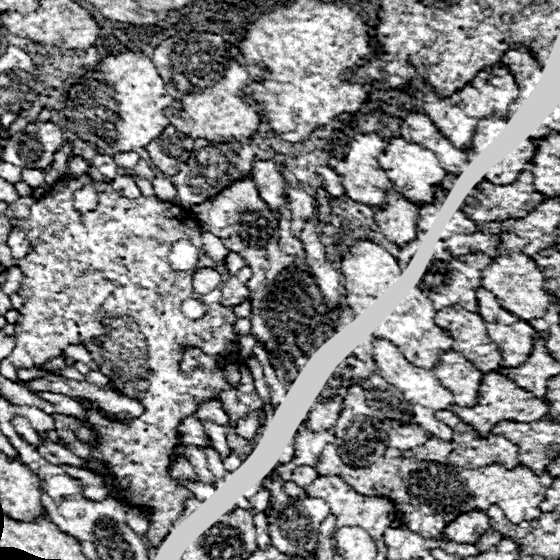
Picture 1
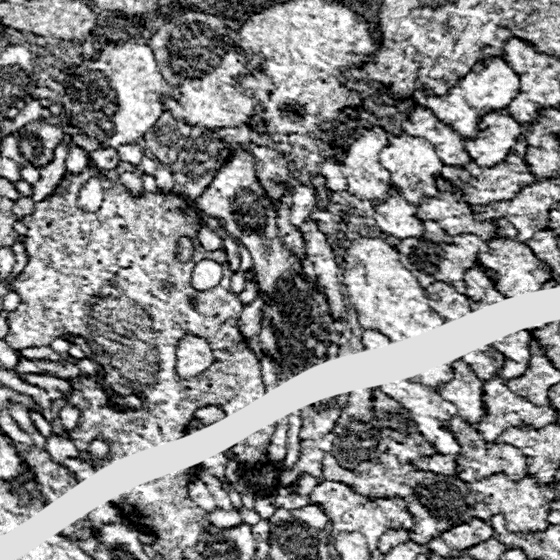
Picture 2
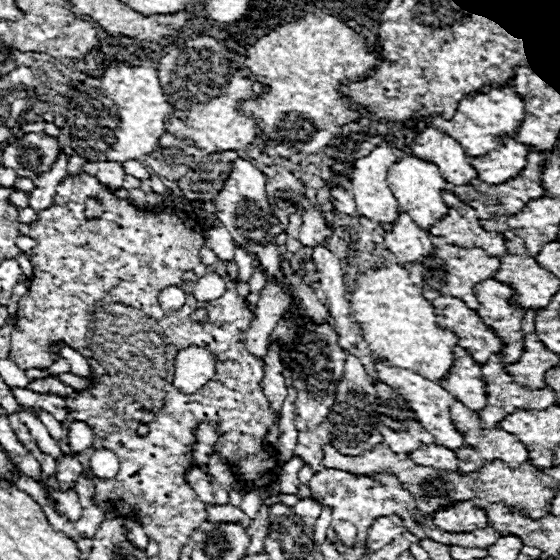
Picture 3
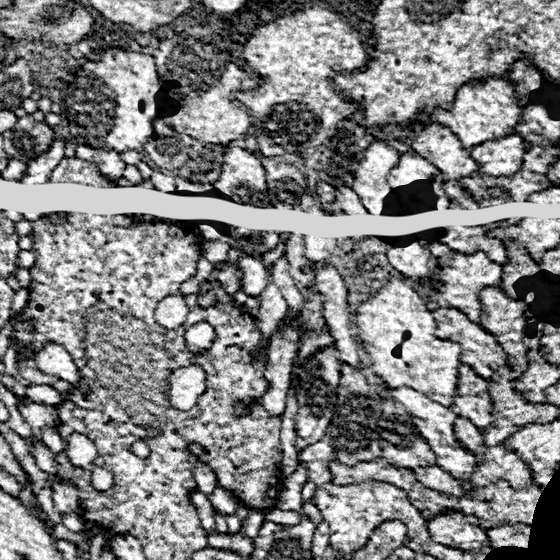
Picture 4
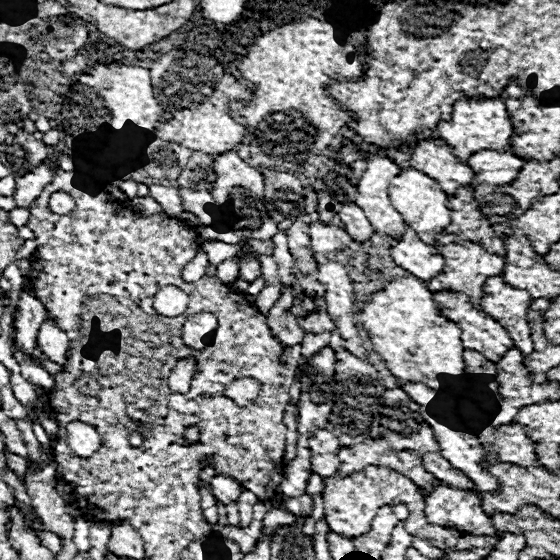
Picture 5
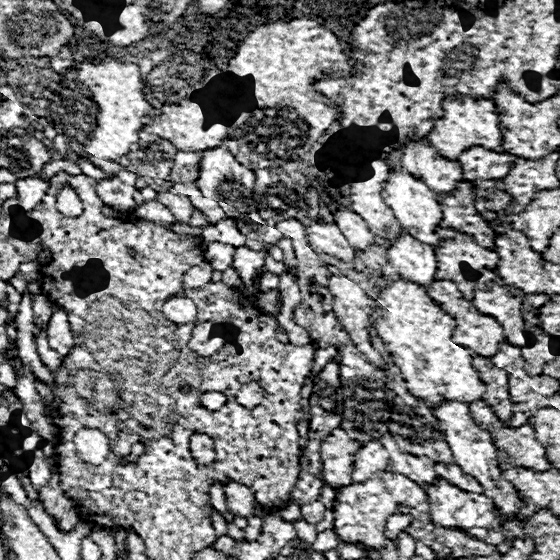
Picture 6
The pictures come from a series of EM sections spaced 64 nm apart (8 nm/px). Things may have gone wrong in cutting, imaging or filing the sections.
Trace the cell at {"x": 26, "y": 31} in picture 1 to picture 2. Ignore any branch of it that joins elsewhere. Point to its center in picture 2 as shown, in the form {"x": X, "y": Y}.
{"x": 50, "y": 13}

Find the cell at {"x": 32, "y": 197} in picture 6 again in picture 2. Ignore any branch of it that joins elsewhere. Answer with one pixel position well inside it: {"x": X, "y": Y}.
{"x": 52, "y": 176}

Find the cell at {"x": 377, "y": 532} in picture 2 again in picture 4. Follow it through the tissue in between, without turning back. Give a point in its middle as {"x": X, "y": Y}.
{"x": 353, "y": 512}

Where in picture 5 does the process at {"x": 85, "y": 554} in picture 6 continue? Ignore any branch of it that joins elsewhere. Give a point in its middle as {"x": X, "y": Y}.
{"x": 83, "y": 526}

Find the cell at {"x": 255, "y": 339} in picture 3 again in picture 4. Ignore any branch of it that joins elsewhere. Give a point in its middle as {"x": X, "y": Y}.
{"x": 272, "y": 310}

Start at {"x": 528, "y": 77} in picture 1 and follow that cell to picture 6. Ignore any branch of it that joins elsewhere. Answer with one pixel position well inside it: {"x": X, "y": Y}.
{"x": 530, "y": 130}

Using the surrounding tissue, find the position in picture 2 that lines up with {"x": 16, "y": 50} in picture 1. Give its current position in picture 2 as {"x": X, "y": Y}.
{"x": 18, "y": 41}

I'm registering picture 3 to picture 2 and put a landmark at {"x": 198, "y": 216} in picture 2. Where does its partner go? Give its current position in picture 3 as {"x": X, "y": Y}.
{"x": 204, "y": 230}

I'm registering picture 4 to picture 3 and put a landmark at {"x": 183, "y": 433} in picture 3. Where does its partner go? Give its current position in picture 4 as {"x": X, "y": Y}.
{"x": 182, "y": 450}

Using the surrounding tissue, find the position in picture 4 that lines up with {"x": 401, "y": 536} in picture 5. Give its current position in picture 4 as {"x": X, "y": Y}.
{"x": 400, "y": 550}

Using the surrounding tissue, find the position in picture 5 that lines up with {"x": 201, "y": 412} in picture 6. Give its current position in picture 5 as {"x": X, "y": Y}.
{"x": 193, "y": 407}

